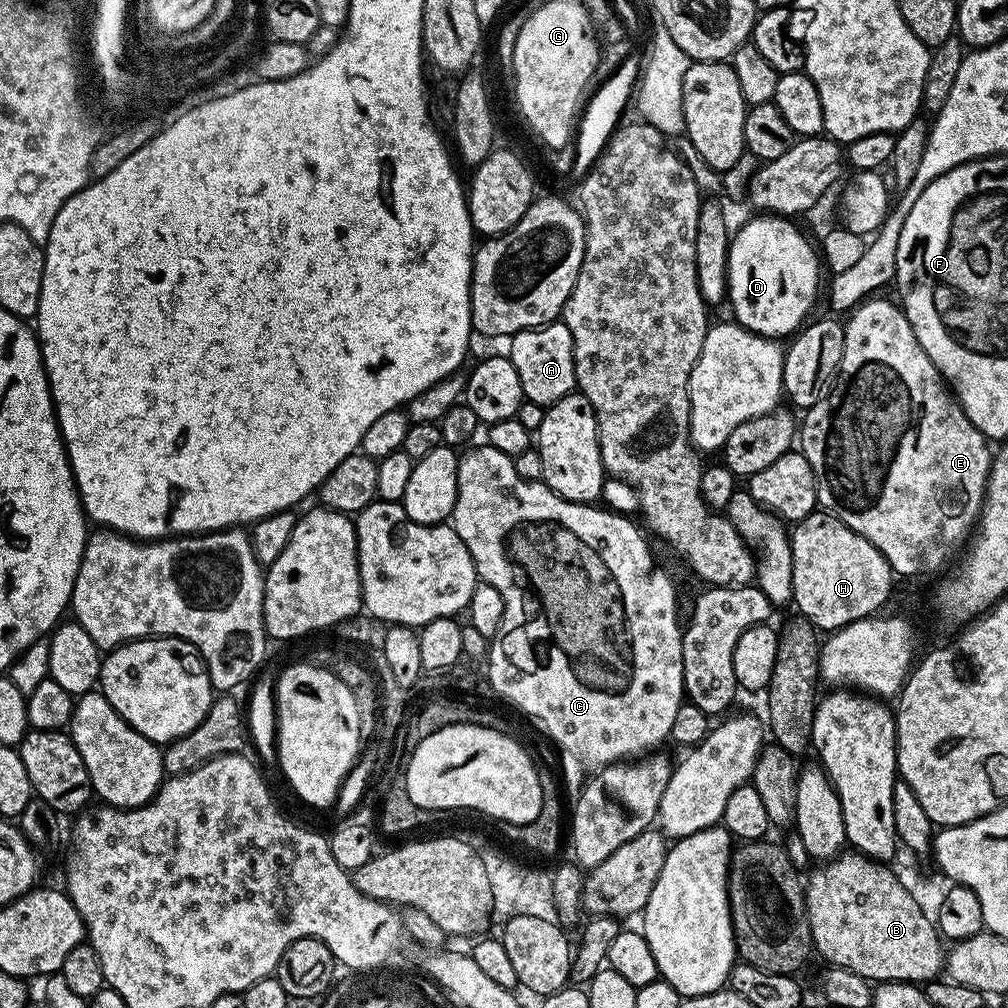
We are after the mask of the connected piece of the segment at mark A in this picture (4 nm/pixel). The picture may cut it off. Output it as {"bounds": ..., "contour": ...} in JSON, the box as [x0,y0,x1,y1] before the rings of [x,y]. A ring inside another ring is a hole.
{"bounds":[510,322,576,406],"contour":[[[563,322],[545,324],[543,328],[527,328],[511,337],[510,359],[527,399],[545,406],[556,404],[576,388],[576,363],[572,335]]]}

